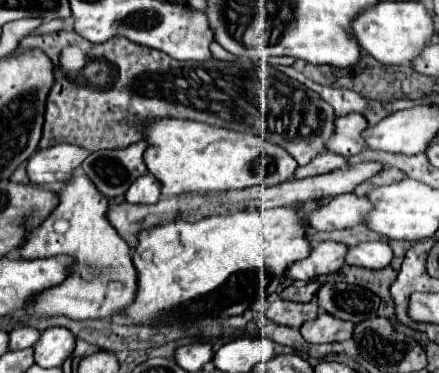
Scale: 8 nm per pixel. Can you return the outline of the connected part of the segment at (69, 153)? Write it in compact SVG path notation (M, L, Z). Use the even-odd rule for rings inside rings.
M57 144L53 148L39 150L29 158L27 172L33 184L49 184L49 182L69 182L81 162L89 156L81 146Z

